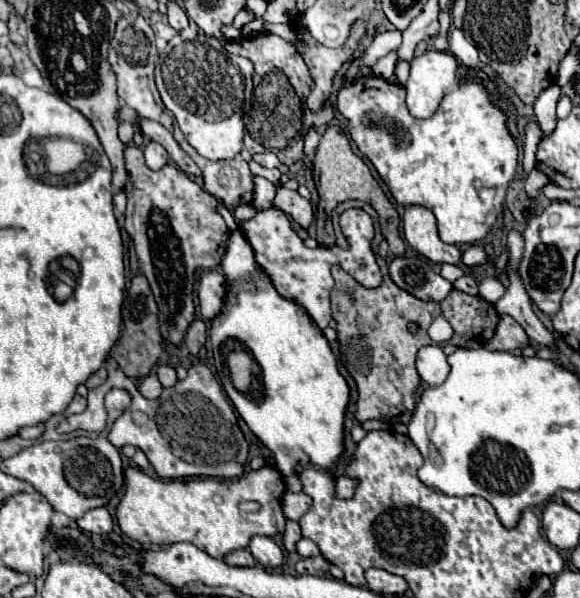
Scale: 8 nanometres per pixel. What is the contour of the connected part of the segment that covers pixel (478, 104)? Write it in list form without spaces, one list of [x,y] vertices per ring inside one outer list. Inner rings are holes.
[[[369,75],[369,77],[361,77],[361,79],[355,79],[353,83],[347,83],[345,87],[339,89],[337,93],[337,111],[349,121],[349,135],[351,135],[351,141],[357,145],[357,149],[373,163],[373,167],[377,169],[379,177],[387,183],[393,199],[399,203],[399,205],[423,205],[427,207],[429,211],[433,211],[433,215],[437,217],[437,229],[439,229],[439,237],[441,241],[445,243],[475,243],[479,239],[483,239],[491,225],[497,221],[497,215],[501,213],[501,207],[503,207],[503,199],[505,199],[505,193],[507,193],[507,187],[511,183],[511,179],[515,177],[515,171],[517,171],[517,155],[519,155],[519,149],[517,149],[517,143],[515,139],[511,137],[509,133],[509,127],[507,127],[507,113],[493,101],[493,97],[489,95],[487,87],[483,83],[477,83],[477,81],[467,81],[467,83],[461,83],[457,89],[453,89],[449,95],[445,95],[439,111],[429,117],[429,119],[417,119],[409,113],[407,109],[407,103],[405,103],[405,95],[403,95],[403,85],[397,85],[397,83],[391,83],[391,81],[385,81],[383,77],[377,77],[377,75]]]

